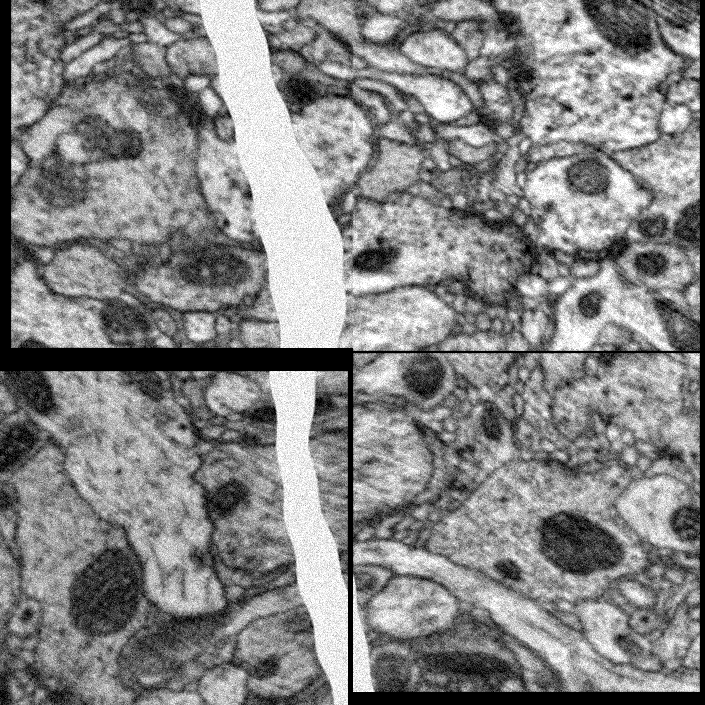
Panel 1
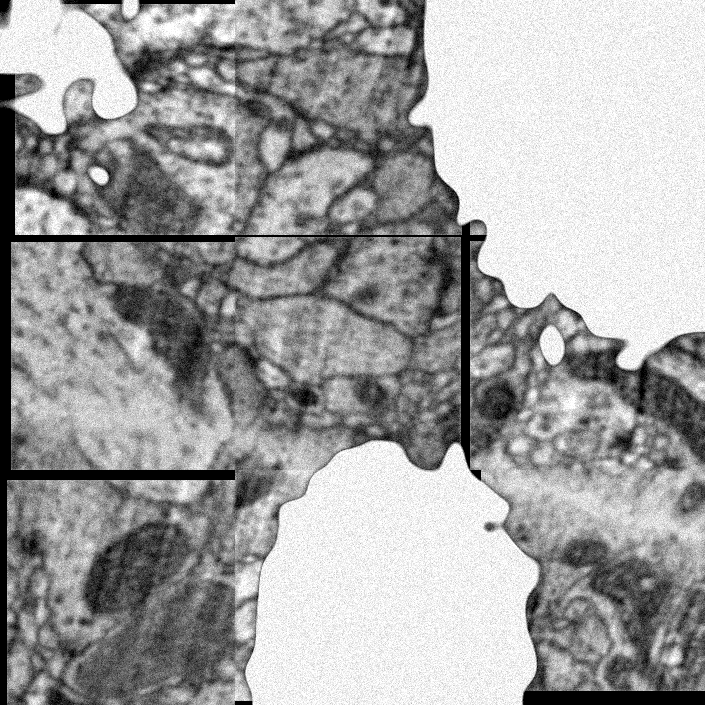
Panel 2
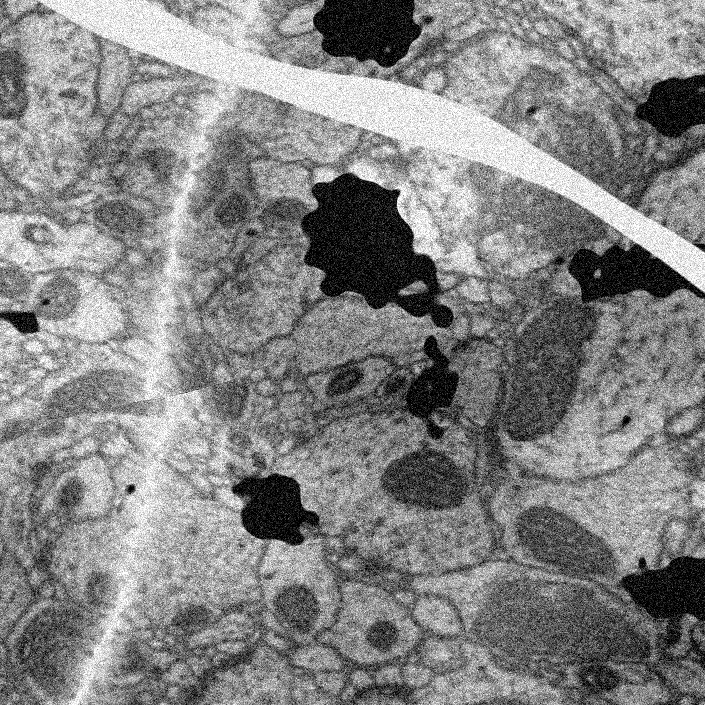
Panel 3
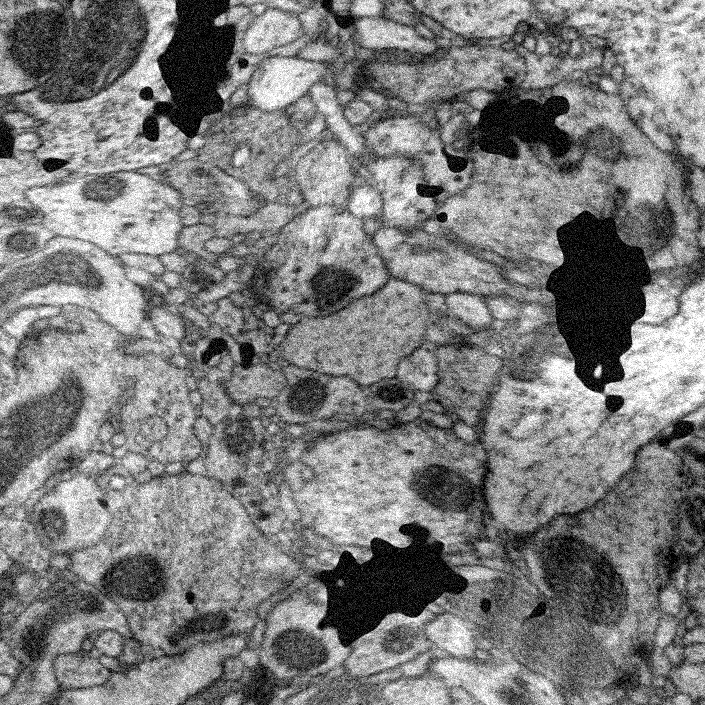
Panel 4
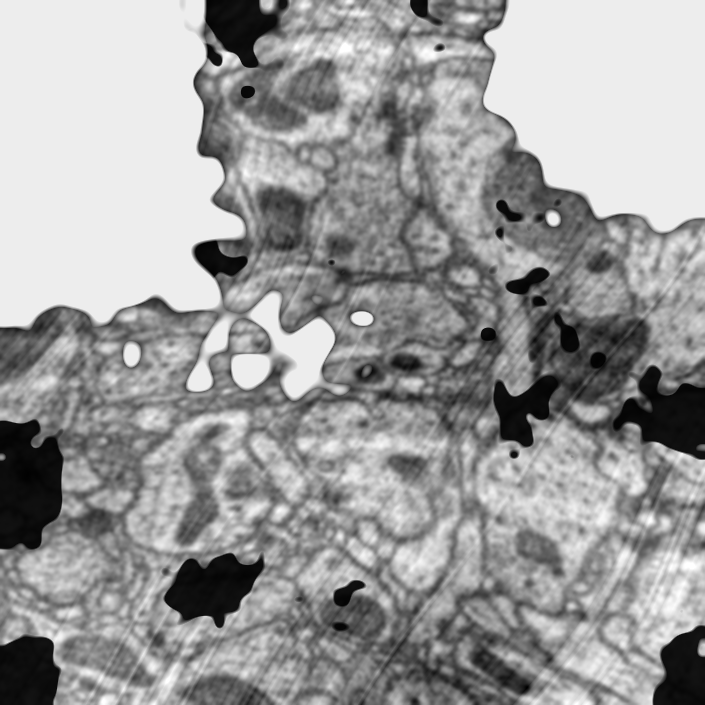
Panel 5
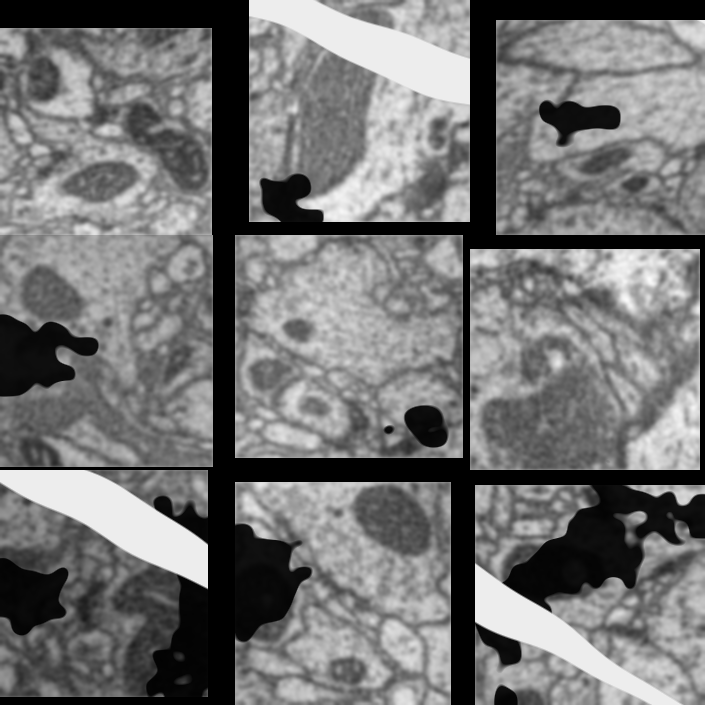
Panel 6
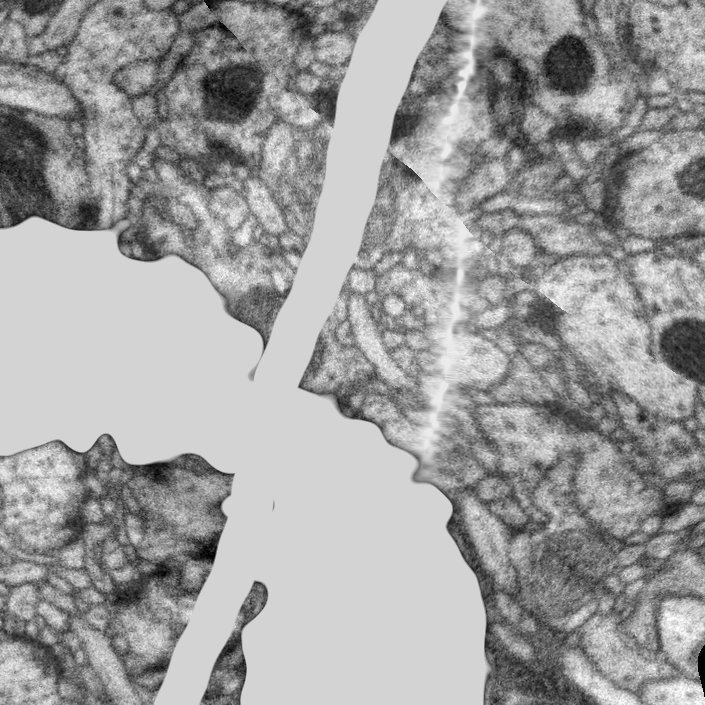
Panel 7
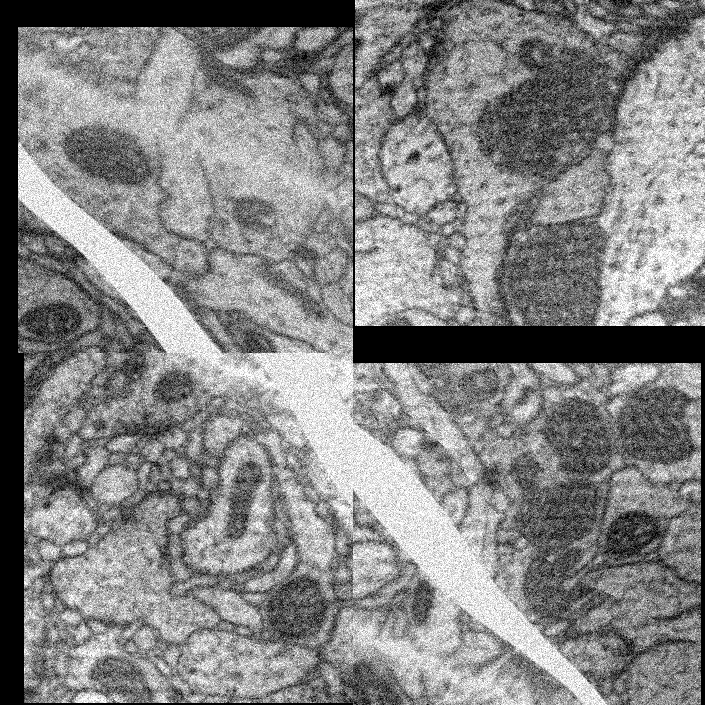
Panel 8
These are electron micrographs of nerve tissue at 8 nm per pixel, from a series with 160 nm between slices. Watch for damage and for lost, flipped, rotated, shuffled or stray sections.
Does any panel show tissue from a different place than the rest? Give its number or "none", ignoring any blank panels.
7

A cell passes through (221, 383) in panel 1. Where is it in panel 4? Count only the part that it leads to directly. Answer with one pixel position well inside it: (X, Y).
(419, 372)

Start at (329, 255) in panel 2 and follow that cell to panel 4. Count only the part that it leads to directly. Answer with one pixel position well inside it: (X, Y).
(434, 263)

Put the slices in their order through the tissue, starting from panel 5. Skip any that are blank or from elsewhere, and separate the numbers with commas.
5, 8, 6, 3, 2, 4, 1

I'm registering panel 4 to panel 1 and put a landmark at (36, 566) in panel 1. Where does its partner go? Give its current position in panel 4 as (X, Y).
(667, 563)

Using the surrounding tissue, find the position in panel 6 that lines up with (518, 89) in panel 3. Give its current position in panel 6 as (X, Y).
(514, 362)

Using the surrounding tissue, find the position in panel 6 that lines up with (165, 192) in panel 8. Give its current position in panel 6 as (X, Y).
(427, 557)

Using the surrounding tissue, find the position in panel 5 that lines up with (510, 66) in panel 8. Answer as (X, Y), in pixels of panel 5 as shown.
(505, 129)

